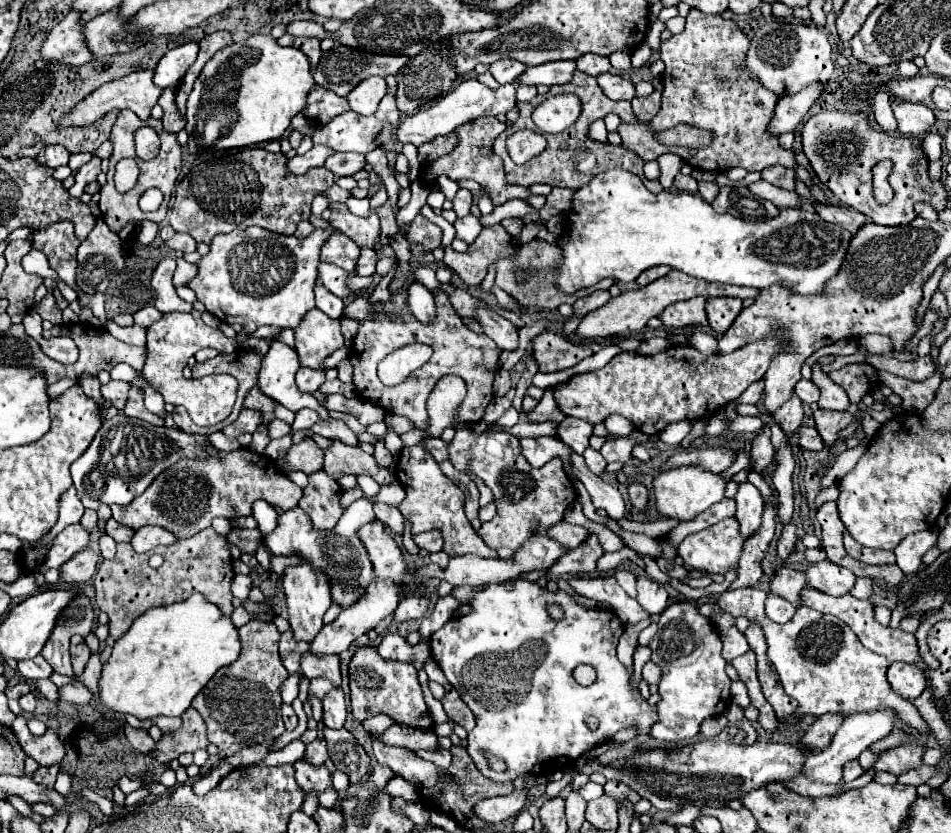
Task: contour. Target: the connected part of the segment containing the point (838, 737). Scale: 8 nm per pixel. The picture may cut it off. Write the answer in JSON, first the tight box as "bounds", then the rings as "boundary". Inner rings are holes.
{"bounds":[803,714,895,784],"boundary":[[[855,714],[853,718],[845,718],[845,722],[835,732],[831,744],[817,754],[811,754],[803,764],[803,774],[813,782],[823,784],[839,784],[843,778],[843,766],[849,760],[855,760],[865,748],[875,744],[877,740],[885,738],[895,724],[893,714]]]}

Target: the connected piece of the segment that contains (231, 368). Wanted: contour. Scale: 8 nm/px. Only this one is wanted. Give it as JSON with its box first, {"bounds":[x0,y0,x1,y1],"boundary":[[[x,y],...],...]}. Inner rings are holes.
{"bounds":[193,348,261,424],"boundary":[[[237,348],[231,354],[219,354],[211,360],[205,360],[205,362],[199,362],[193,366],[193,378],[207,376],[207,374],[229,374],[237,380],[237,384],[239,384],[237,402],[235,402],[229,418],[225,418],[223,422],[231,424],[237,420],[245,394],[257,384],[257,366],[261,366],[261,356],[247,352],[243,348]]]}

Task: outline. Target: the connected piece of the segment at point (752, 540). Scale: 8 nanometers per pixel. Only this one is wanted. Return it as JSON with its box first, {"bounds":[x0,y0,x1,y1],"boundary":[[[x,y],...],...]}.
{"bounds":[731,494,775,588],"boundary":[[[775,494],[769,502],[765,502],[765,510],[763,510],[763,522],[757,530],[757,534],[753,532],[749,538],[745,538],[743,542],[743,550],[741,550],[741,558],[739,558],[739,576],[737,580],[731,584],[731,588],[749,588],[755,586],[757,580],[761,578],[763,570],[761,570],[761,560],[767,552],[767,546],[775,534]]]}

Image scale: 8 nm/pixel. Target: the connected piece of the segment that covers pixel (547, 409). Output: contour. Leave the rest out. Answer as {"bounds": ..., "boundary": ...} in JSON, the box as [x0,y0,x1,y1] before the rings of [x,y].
{"bounds":[525,388,565,424],"boundary":[[[547,388],[543,398],[539,400],[539,404],[531,412],[527,412],[525,418],[529,422],[547,422],[549,420],[549,422],[559,424],[565,418],[565,414],[561,414],[561,410],[557,410],[557,402],[555,402],[555,398],[551,394],[551,388]]]}

